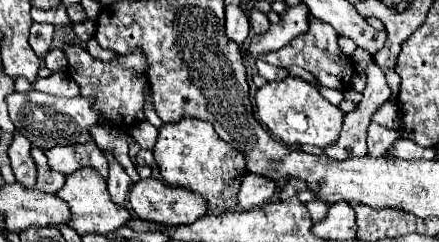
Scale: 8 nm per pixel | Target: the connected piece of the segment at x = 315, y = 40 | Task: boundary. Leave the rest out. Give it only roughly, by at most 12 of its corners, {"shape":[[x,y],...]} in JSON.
{"shape":[[311,17],[307,33],[261,59],[299,65],[325,87],[345,91],[353,61],[333,27]]}

